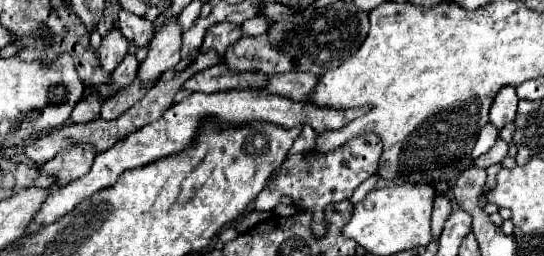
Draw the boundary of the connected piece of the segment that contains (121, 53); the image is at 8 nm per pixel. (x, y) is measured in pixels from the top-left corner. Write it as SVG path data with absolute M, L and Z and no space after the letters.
M111 28L107 36L103 36L103 44L99 48L101 66L107 72L113 72L119 66L119 62L125 58L127 48L129 48L129 40L117 28Z

